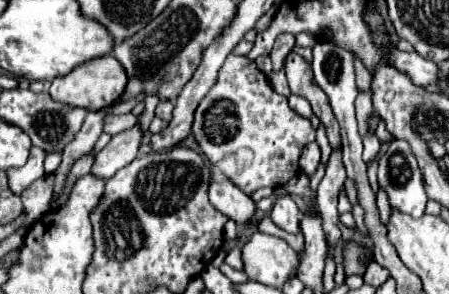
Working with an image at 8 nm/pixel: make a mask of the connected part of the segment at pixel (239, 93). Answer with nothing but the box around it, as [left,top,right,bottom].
[193,54,315,194]

